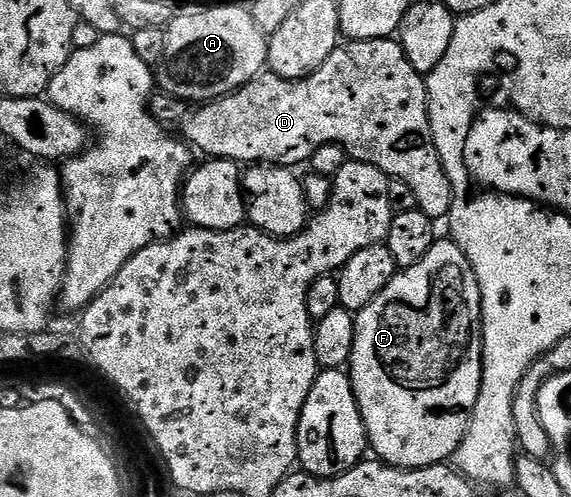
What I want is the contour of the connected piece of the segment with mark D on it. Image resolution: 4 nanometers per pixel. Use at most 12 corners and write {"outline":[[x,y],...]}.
{"outline":[[395,38],[341,42],[195,108],[204,157],[295,168],[338,143],[452,214],[428,84]]}

